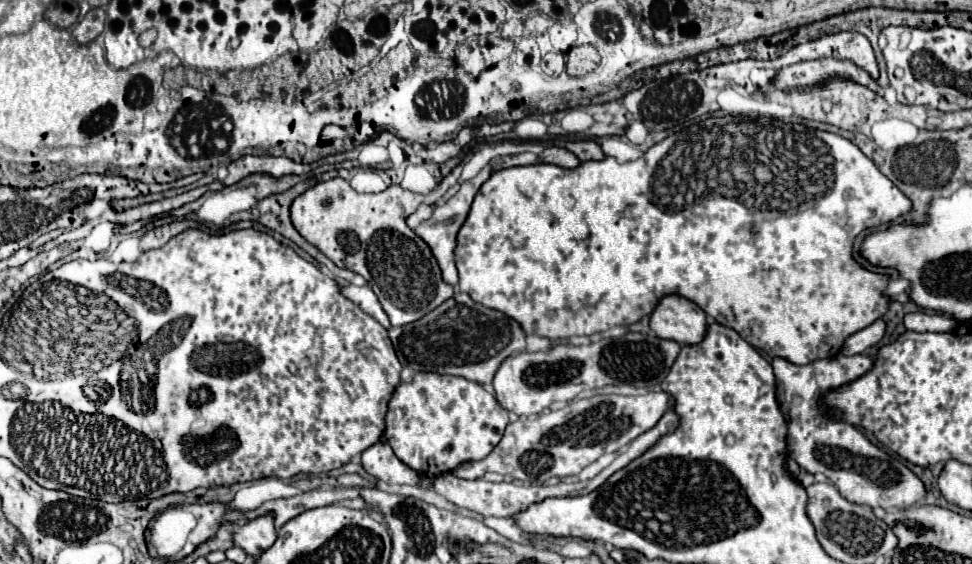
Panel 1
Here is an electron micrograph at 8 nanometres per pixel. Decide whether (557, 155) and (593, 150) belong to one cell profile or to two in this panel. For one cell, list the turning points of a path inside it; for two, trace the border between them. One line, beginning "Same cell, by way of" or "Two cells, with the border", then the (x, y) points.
Two cells, with the border (552, 144), (555, 146), (562, 146), (564, 149), (571, 151), (571, 154), (576, 155), (576, 157), (578, 157), (578, 159), (580, 159), (581, 162)

